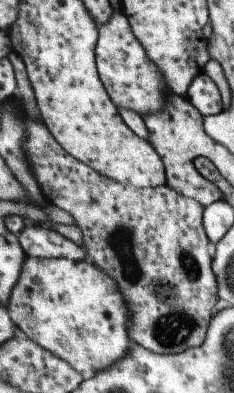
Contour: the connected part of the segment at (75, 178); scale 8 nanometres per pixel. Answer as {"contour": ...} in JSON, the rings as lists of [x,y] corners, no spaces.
{"contour":[[[16,95],[16,99],[21,109],[20,117],[28,127],[28,141],[24,143],[24,147],[32,173],[39,179],[46,199],[73,216],[75,224],[83,231],[84,247],[92,258],[92,263],[119,283],[120,291],[123,291],[131,311],[132,324],[128,335],[131,335],[132,341],[158,354],[180,354],[206,341],[206,327],[209,326],[212,307],[218,299],[216,283],[210,273],[202,204],[172,191],[167,185],[145,190],[102,175],[66,151],[43,119],[36,119],[36,115],[27,112],[22,97]]]}

